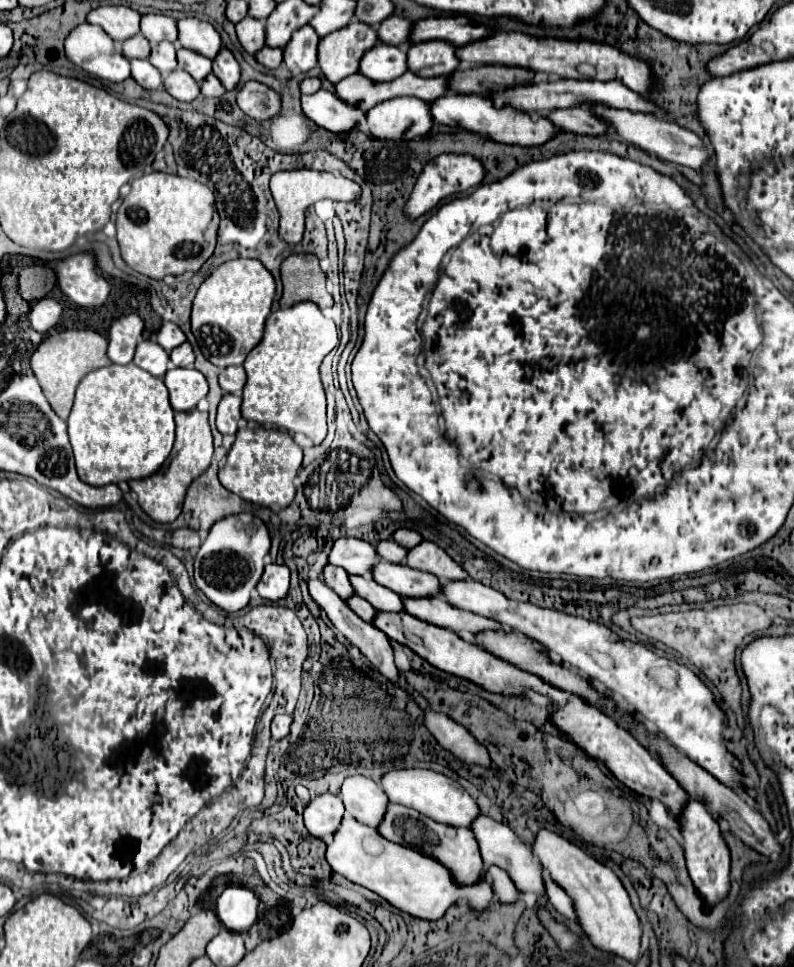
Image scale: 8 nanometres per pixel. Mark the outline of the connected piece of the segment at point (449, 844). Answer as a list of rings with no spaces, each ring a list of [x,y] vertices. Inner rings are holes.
[[[389,805],[383,823],[379,825],[379,833],[393,843],[411,847],[421,851],[423,855],[431,855],[431,859],[439,859],[439,863],[445,863],[445,867],[455,875],[455,883],[475,883],[475,879],[483,879],[487,875],[487,867],[479,855],[479,843],[475,839],[475,833],[463,827],[449,827],[435,823],[433,819],[417,813],[415,809],[403,807],[403,805]]]

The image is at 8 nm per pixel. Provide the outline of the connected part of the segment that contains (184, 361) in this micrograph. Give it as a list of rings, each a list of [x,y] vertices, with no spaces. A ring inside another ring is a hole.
[[[187,341],[171,351],[171,363],[175,367],[193,367],[193,361],[195,361],[195,355],[193,355],[191,343]]]

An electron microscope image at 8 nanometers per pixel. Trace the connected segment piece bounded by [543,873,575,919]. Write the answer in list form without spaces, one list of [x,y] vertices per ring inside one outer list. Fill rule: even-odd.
[[[543,873],[543,877],[545,877],[545,885],[547,885],[547,897],[549,897],[549,903],[553,905],[553,909],[565,919],[575,919],[575,911],[573,911],[573,903],[569,899],[569,895],[559,885],[555,885],[547,873]]]

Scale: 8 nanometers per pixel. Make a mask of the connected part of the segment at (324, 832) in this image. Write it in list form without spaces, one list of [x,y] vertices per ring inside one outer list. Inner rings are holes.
[[[319,795],[305,809],[305,827],[317,839],[331,841],[331,835],[339,829],[345,807],[337,795]]]

